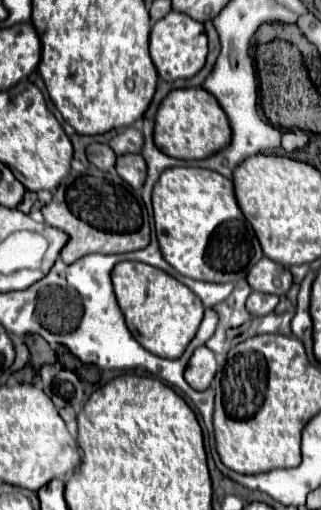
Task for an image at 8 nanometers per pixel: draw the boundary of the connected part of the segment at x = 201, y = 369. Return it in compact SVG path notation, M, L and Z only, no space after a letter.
M198 347L188 361L184 379L194 389L206 389L210 385L210 381L214 379L214 373L216 373L214 353L208 351L206 347Z

